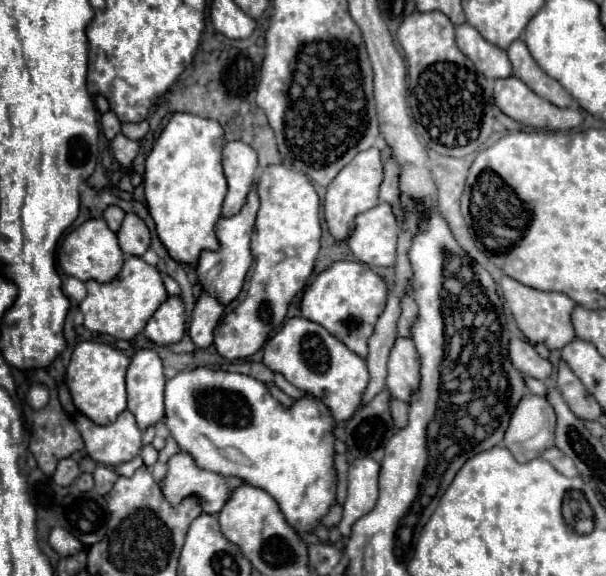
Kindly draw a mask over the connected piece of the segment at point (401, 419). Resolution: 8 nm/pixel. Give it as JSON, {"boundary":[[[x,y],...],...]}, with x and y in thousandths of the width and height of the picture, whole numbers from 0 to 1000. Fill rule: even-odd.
{"boundary":[[[645,691],[645,722],[649,722],[649,733],[655,743],[668,743],[672,719],[675,719],[675,701],[668,701],[655,691]]]}

